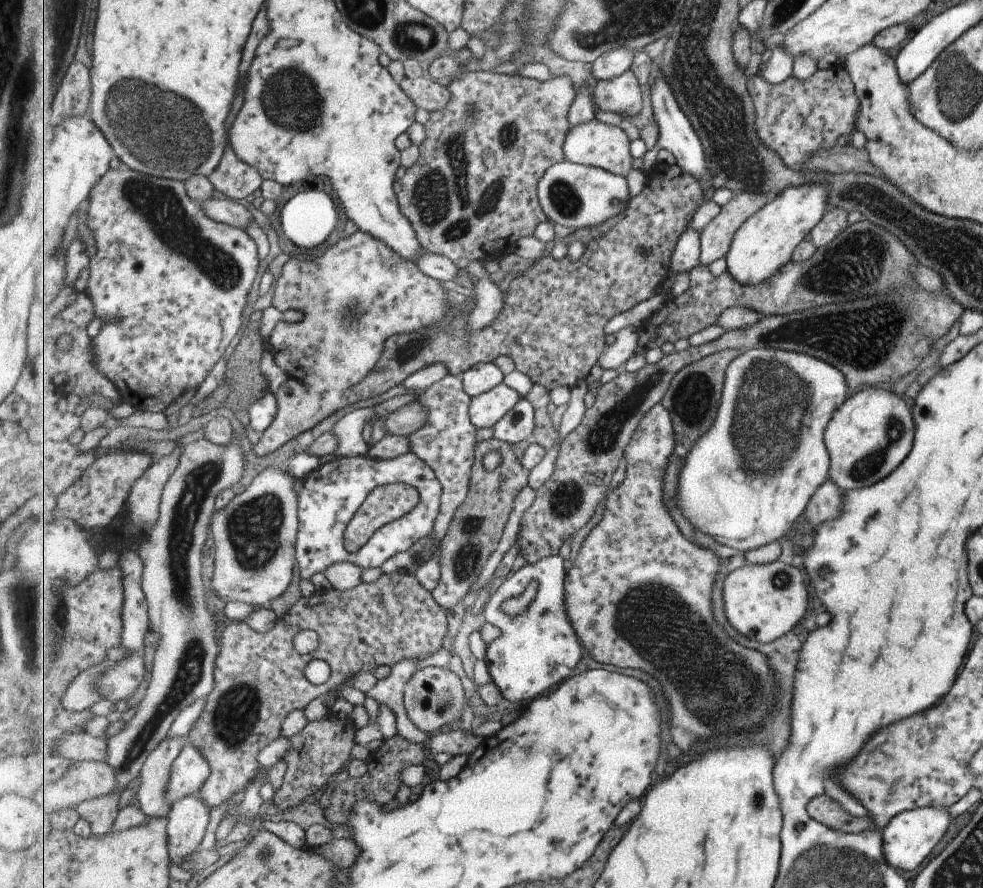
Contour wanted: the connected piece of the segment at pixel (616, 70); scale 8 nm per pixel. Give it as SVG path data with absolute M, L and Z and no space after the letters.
M629 47L616 48L591 62L591 75L599 81L610 81L625 74L633 64L633 49Z

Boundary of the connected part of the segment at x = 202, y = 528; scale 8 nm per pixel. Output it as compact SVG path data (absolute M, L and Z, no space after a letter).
M233 435L228 445L211 442L207 438L189 443L182 449L180 465L175 474L165 485L160 515L155 528L150 532L149 538L139 545L137 549L144 562L142 587L148 602L148 613L151 630L162 637L154 653L152 666L152 679L146 690L145 696L138 705L135 716L126 724L123 731L107 739L107 761L114 766L118 776L118 790L111 795L97 797L93 800L83 801L77 806L80 816L91 823L92 834L97 837L109 834L117 814L119 814L119 793L125 789L131 780L142 774L143 765L148 761L157 745L168 736L177 717L191 706L197 699L209 696L216 685L216 660L220 656L219 640L215 639L215 620L209 614L205 604L205 584L203 584L203 548L207 548L211 541L212 516L215 514L216 502L225 489L230 489L243 478L245 474L245 455L247 438Z

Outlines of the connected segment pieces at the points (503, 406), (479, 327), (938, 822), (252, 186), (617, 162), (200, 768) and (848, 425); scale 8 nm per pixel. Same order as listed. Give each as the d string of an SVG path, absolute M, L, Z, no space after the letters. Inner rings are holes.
M498 384L489 392L475 397L470 405L470 417L477 428L494 426L521 400L522 394L507 384Z
M476 261L472 263L467 271L475 275L473 284L475 285L475 295L477 298L477 308L469 315L468 330L471 333L478 333L485 330L504 309L500 298L502 294L491 280L488 280L489 274L485 270L485 262Z
M923 807L897 813L880 830L881 850L885 862L895 870L911 872L929 856L931 848L941 840L950 819L947 809L937 807Z
M228 138L223 150L225 154L220 165L206 176L215 185L216 190L233 200L243 200L260 190L265 182L263 175L237 156Z
M597 118L570 129L564 144L564 155L567 161L596 166L613 174L627 177L633 197L641 194L648 185L647 175L641 169L633 168L632 141L625 134L625 130L619 126L611 126Z
M190 741L173 763L168 786L168 803L173 806L197 793L208 781L212 768L204 754Z
M874 386L861 389L837 410L837 418L833 418L829 430L825 430L825 442L829 442L829 454L833 454L833 470L828 470L828 480L841 491L868 487L883 480L907 456L913 435L907 399Z

